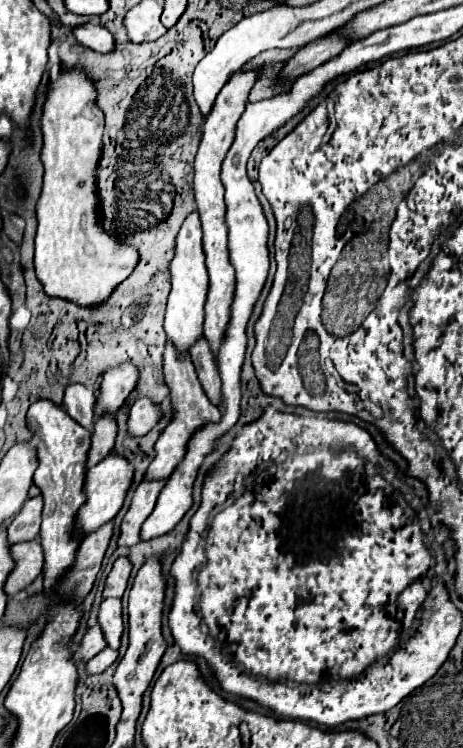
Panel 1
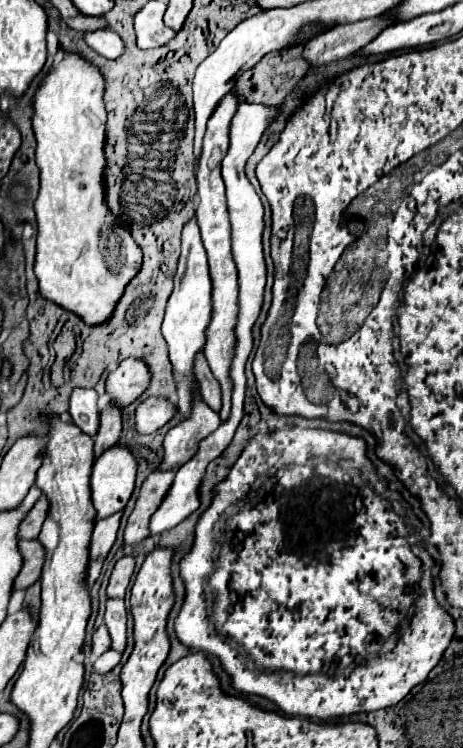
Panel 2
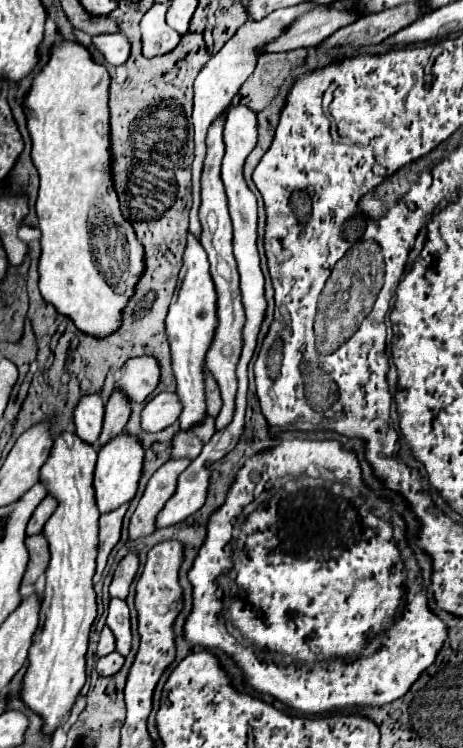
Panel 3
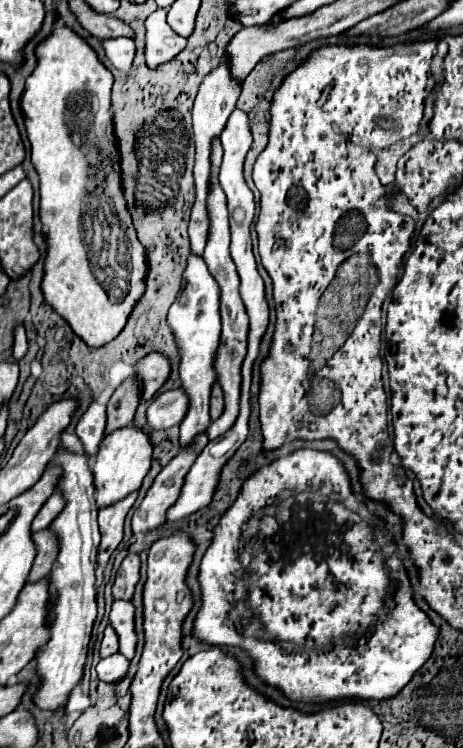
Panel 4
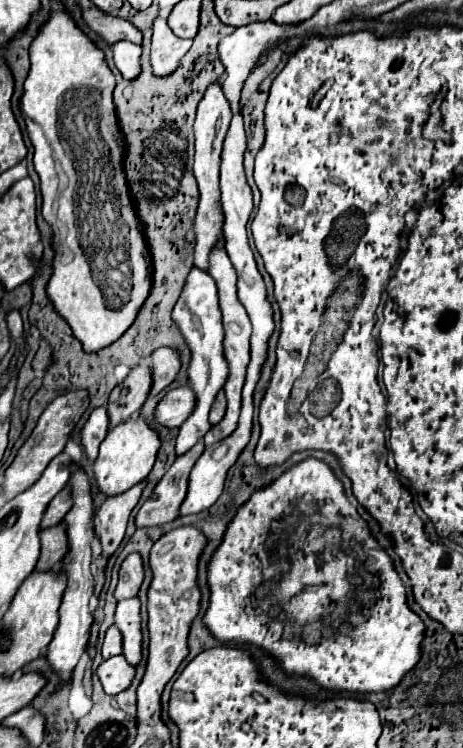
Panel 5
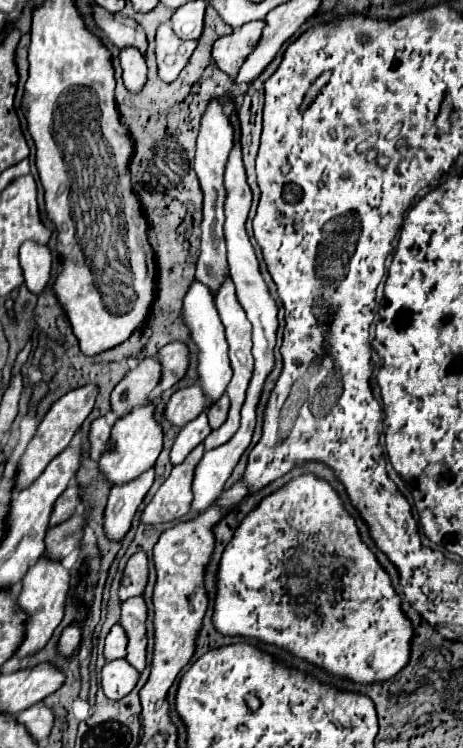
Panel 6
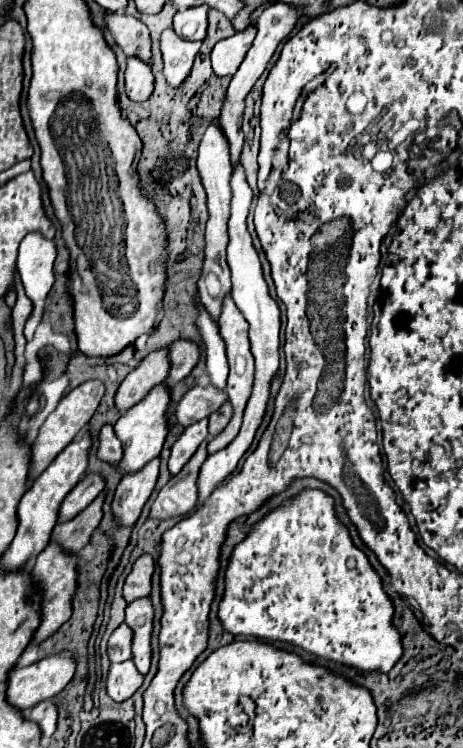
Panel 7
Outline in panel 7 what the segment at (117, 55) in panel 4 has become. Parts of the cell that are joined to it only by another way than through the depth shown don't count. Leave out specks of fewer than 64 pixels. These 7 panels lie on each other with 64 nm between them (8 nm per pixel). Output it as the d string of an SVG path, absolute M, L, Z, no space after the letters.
M132 56L126 58L126 92L130 96L130 100L146 100L152 94L152 84L154 84L154 76L148 64L144 64L142 60L136 60Z

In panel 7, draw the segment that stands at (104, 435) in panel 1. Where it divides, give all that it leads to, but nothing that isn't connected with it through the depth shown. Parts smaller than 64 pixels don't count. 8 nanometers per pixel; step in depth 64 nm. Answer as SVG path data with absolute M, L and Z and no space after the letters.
M152 352L148 354L136 370L132 370L114 396L116 408L126 412L134 404L138 404L154 386L162 384L168 376L168 356L166 352Z

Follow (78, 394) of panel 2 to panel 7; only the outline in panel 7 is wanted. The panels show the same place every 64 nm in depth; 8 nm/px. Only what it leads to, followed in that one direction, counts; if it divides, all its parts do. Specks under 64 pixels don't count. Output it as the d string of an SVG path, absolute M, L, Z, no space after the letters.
M104 424L98 432L98 452L96 452L98 460L116 464L122 458L122 446L120 440L116 438L112 424Z

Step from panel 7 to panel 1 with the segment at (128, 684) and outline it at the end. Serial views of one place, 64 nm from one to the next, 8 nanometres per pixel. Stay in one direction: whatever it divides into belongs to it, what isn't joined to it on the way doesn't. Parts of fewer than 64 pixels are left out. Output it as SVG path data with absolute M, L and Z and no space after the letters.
M104 648L92 660L86 662L86 674L100 674L100 672L104 672L116 658L118 658L118 652L116 650Z

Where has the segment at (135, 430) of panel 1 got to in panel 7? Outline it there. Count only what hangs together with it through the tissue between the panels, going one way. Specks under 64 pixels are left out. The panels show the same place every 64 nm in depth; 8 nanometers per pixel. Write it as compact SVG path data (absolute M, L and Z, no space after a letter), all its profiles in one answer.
M194 386L190 388L180 402L176 404L174 416L178 420L178 424L182 426L190 426L192 422L198 422L202 418L208 418L212 412L216 412L224 402L228 400L226 392L220 392L216 388L202 388L202 386Z

